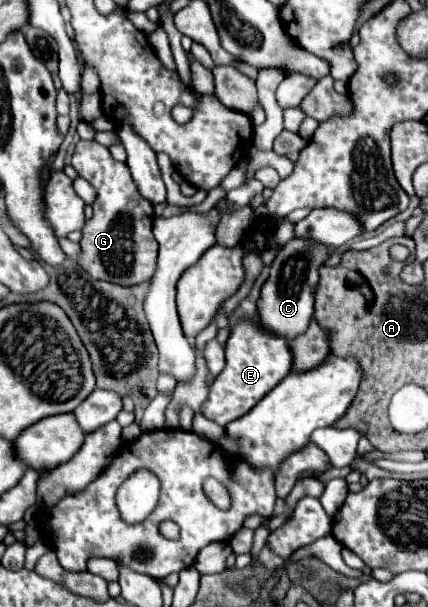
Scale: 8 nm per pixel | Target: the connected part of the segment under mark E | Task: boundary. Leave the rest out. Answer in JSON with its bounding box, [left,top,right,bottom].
[202,320,292,426]

